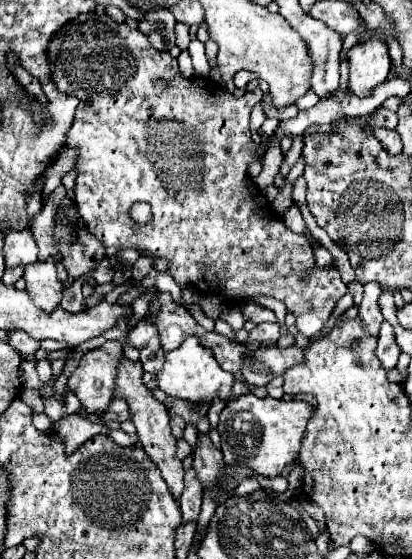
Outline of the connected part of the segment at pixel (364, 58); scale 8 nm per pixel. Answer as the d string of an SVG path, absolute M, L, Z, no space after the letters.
M373 38L349 50L349 90L357 96L369 96L371 90L387 80L391 60L387 44Z

